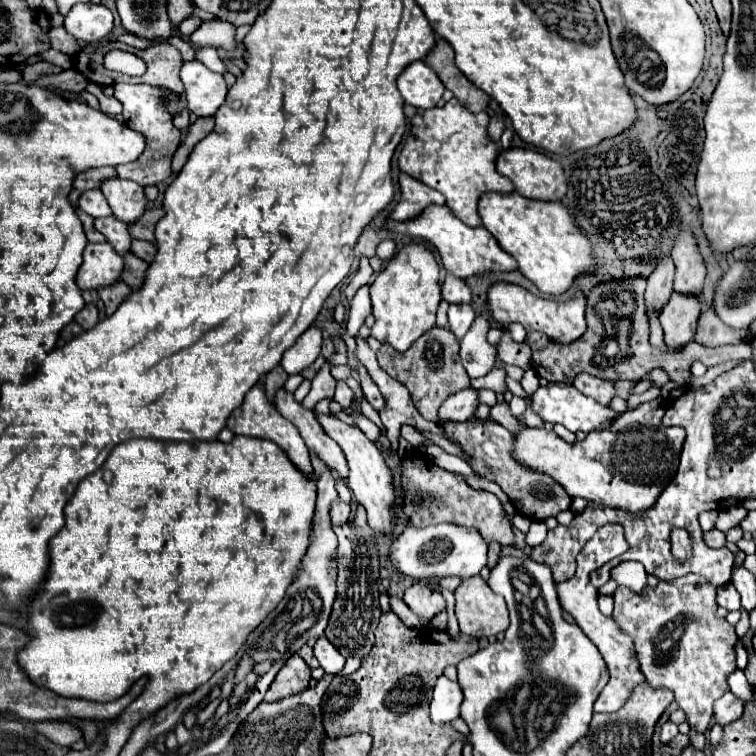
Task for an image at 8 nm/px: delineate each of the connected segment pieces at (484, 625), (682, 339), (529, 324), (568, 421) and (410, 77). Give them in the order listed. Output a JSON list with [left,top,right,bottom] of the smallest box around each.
[[454,576,508,636],[660,292,702,352],[488,282,586,344],[530,382,618,432],[396,60,444,108]]

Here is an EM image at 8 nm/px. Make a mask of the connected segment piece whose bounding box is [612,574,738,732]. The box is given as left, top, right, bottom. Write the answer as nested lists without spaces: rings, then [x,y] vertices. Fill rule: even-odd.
[[[686,574],[674,582],[658,582],[656,588],[646,586],[642,594],[632,594],[628,588],[614,592],[614,622],[634,642],[634,652],[640,664],[640,672],[646,676],[650,686],[666,688],[674,692],[674,702],[684,710],[686,720],[698,732],[706,732],[712,720],[712,704],[728,692],[726,676],[736,668],[734,644],[738,640],[734,626],[714,614],[716,610],[716,588],[696,574]]]

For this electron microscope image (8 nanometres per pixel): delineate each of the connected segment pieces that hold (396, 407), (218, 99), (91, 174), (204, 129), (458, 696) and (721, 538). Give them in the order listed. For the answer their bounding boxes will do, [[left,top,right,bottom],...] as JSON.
[[356,336,452,452],[180,62,228,116],[74,168,116,190],[172,118,214,172],[430,676,462,724],[704,530,726,548]]

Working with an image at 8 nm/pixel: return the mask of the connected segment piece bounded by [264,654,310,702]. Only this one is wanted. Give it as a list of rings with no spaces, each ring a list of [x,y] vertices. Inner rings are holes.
[[[294,654],[282,666],[282,670],[276,674],[276,678],[274,678],[272,686],[268,688],[264,700],[274,702],[274,700],[282,700],[290,694],[302,692],[308,688],[308,682],[310,682],[310,668],[306,666],[306,662],[298,654]]]

